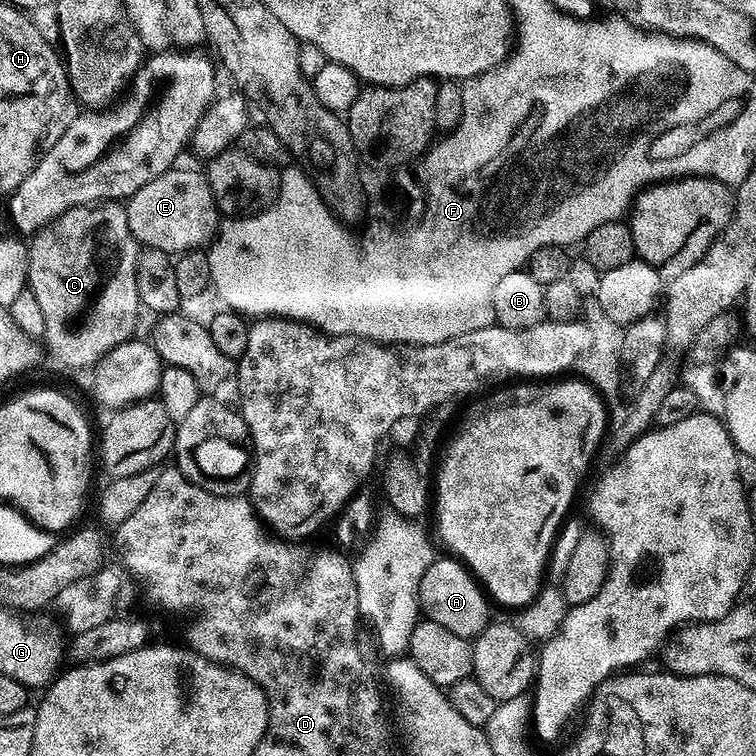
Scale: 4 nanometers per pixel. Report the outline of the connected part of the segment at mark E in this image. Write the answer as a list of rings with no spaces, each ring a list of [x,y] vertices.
[[[173,166],[158,174],[154,182],[146,182],[126,201],[128,225],[137,245],[179,254],[200,250],[215,237],[218,231],[216,199],[203,171]]]

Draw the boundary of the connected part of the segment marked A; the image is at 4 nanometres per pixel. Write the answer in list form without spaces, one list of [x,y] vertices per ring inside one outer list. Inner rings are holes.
[[[433,559],[426,574],[422,574],[418,582],[417,594],[420,610],[427,619],[438,622],[438,626],[446,626],[446,630],[458,634],[463,640],[471,641],[490,623],[490,616],[488,616],[490,600],[476,577],[459,559],[447,559]]]

